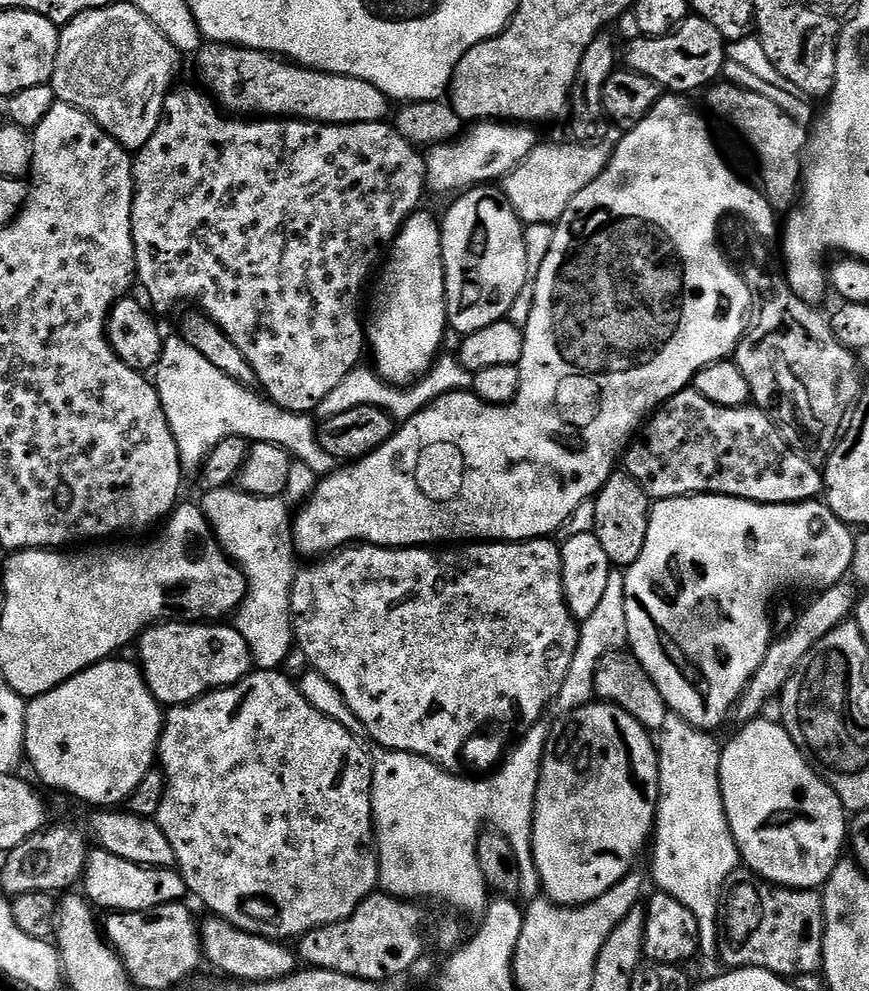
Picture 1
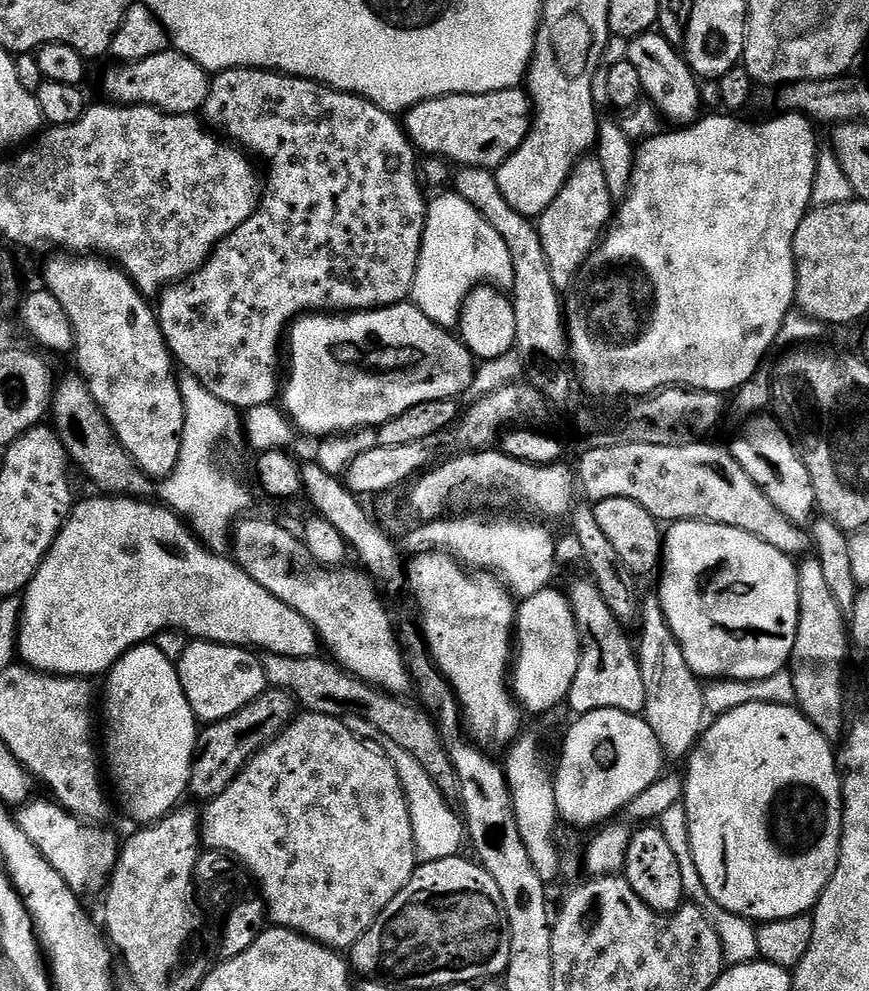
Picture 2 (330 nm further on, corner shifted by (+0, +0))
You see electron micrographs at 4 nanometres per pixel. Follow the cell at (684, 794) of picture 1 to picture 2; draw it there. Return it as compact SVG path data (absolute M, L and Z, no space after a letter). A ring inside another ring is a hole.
M683 803L670 806L670 810L666 810L666 814L660 816L658 827L662 830L662 834L666 834L666 843L673 848L674 854L678 854L678 866L682 870L682 886L684 887L685 897L691 903L700 905L707 912L709 920L712 921L714 930L722 942L725 965L749 964L752 960L757 959L760 951L758 950L758 938L756 937L756 928L754 927L753 921L743 920L740 916L730 914L725 908L718 907L708 896L708 891L702 882L702 878L698 874L698 866L694 862L692 851L690 850L688 809L684 807Z

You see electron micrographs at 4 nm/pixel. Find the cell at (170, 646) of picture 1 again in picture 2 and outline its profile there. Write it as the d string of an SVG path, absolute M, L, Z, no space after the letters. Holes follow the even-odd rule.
M193 639L191 643L180 660L178 656L176 673L180 675L186 702L190 702L190 710L194 710L197 721L230 718L269 687L263 659L255 651L234 644L214 644L211 640Z

